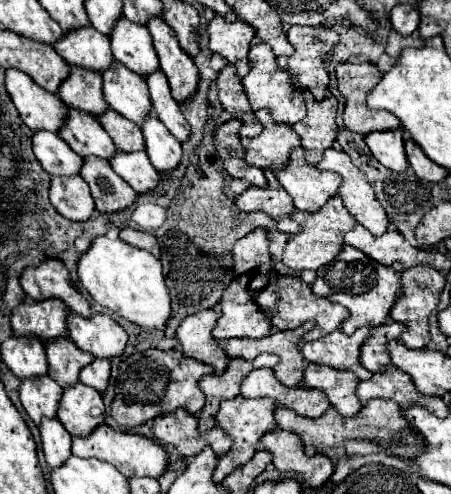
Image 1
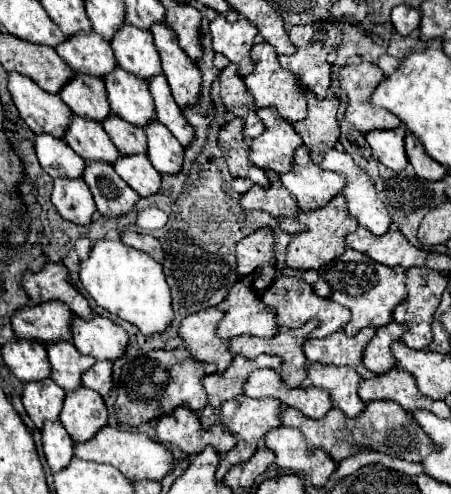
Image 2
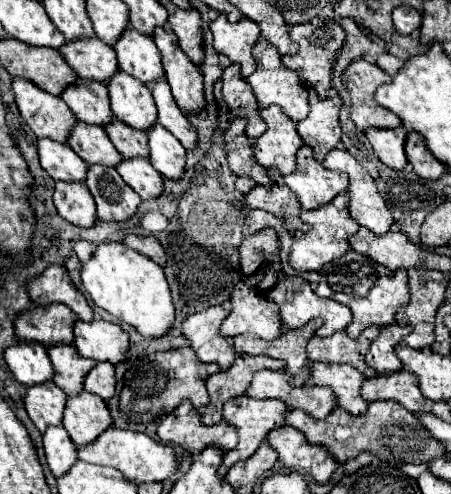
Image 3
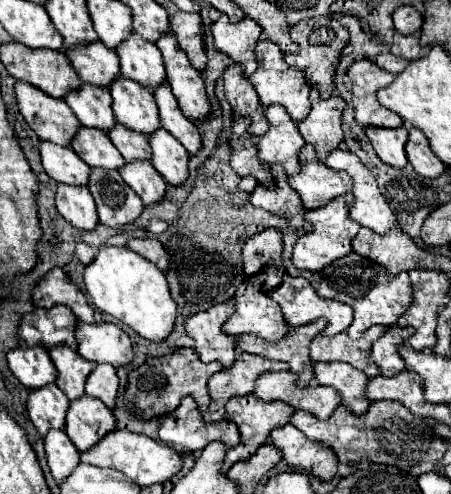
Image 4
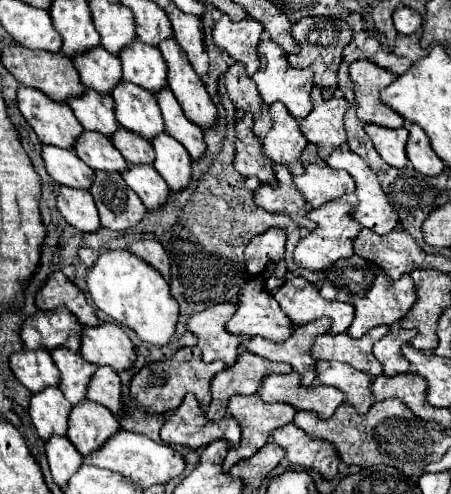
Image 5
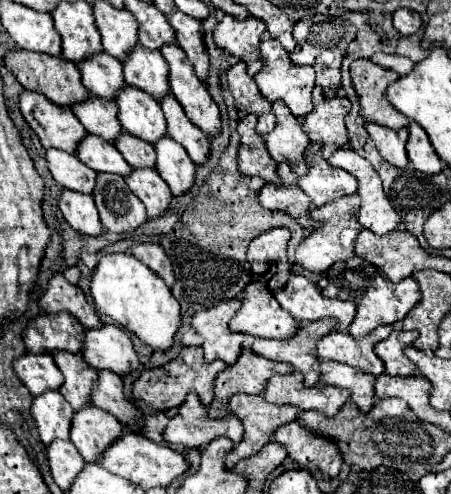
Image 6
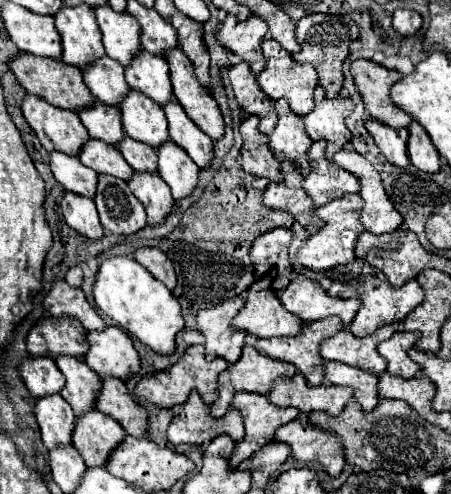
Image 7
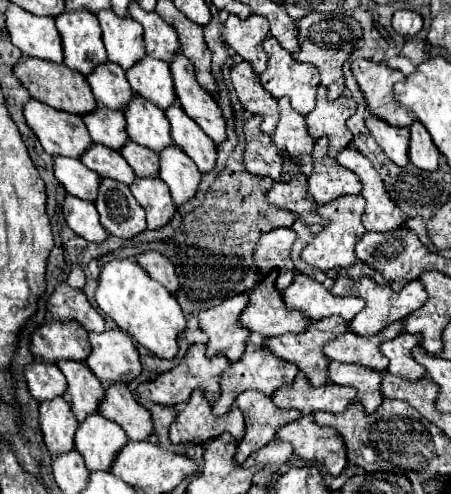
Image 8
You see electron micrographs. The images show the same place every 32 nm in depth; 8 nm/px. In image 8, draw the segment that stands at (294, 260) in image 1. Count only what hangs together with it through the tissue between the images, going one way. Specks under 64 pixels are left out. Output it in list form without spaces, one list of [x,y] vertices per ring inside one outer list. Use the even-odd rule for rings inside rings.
[[[348,194],[348,196],[340,196],[324,206],[318,208],[320,216],[324,220],[328,220],[328,224],[322,228],[322,232],[318,232],[312,240],[312,244],[308,244],[308,248],[304,248],[302,252],[302,260],[310,266],[316,266],[324,272],[332,270],[332,268],[346,268],[352,266],[356,262],[356,254],[354,254],[354,246],[356,246],[356,238],[360,240],[360,236],[366,234],[366,228],[362,226],[362,214],[364,214],[364,198],[358,194]]]

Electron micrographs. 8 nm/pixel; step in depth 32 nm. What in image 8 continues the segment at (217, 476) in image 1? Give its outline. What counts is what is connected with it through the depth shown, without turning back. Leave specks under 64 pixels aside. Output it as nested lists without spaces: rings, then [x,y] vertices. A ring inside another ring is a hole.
[[[258,390],[242,392],[236,398],[236,404],[246,420],[246,436],[238,444],[236,464],[242,464],[252,452],[268,444],[276,436],[276,430],[280,426],[294,422],[302,416],[298,410],[280,410],[270,396]]]

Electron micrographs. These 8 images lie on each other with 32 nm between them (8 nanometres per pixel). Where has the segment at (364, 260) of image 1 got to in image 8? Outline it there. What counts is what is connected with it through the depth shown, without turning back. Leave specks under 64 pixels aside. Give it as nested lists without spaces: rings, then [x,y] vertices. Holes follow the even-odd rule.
[[[356,262],[348,268],[340,268],[332,294],[358,296],[366,302],[366,308],[360,314],[356,314],[354,320],[348,324],[348,328],[360,336],[372,336],[376,332],[382,332],[392,322],[404,320],[408,314],[412,314],[416,308],[420,308],[428,300],[428,292],[424,290],[424,284],[420,280],[414,280],[400,294],[396,294],[396,292],[392,292],[388,280],[384,280],[384,276],[380,276],[380,272],[372,270],[370,266],[364,266],[364,262]]]

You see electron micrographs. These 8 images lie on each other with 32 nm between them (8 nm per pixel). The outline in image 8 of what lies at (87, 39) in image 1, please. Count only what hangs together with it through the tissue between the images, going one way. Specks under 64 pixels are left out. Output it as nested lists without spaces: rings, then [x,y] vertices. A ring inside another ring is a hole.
[[[106,62],[102,68],[94,70],[86,76],[88,84],[92,86],[92,92],[98,100],[98,104],[114,110],[124,110],[128,100],[134,98],[134,90],[130,88],[126,74],[120,66]]]

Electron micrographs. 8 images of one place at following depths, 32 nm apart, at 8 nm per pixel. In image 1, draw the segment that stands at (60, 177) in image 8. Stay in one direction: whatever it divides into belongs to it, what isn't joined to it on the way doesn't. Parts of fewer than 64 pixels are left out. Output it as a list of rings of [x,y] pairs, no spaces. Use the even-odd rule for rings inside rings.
[[[36,132],[32,138],[34,154],[42,168],[50,176],[76,176],[84,164],[84,158],[72,152],[72,148],[52,132]]]

